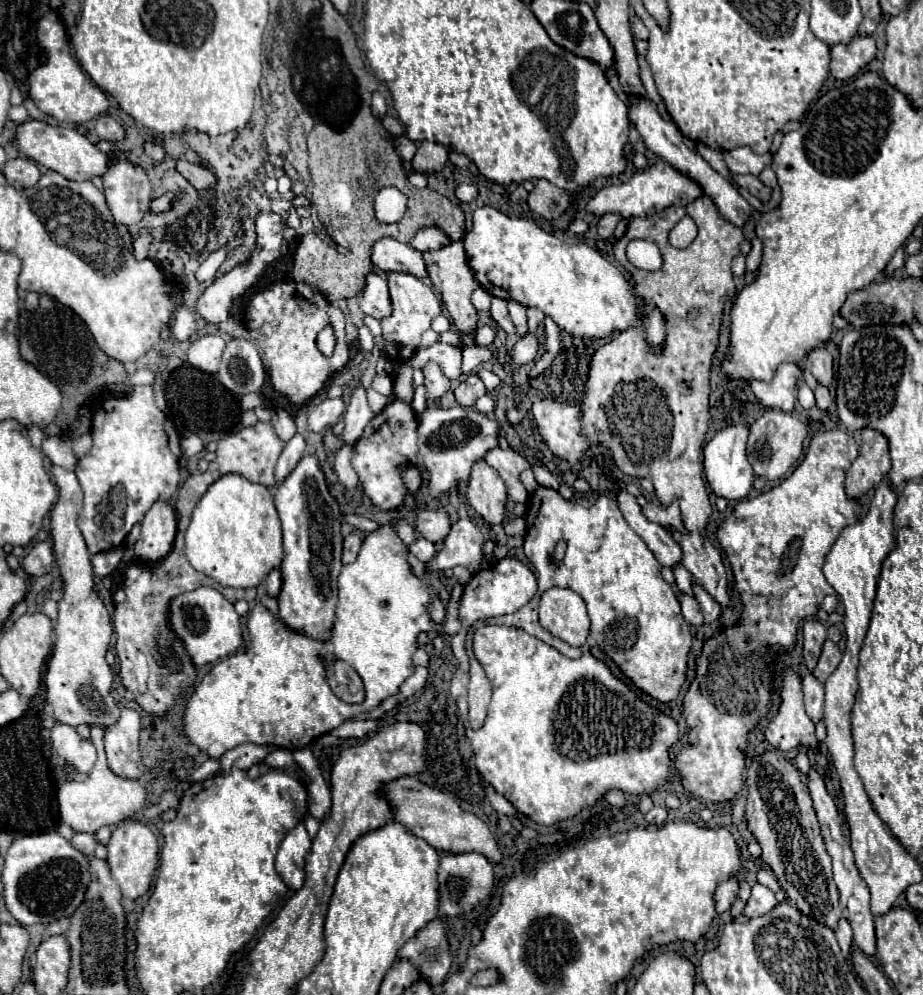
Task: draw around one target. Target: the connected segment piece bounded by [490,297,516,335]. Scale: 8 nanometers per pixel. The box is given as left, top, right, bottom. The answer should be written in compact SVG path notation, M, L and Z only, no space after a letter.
M492 297L492 309L490 309L490 313L492 313L492 319L494 319L508 335L514 335L514 333L516 333L514 323L512 323L512 319L510 319L510 315L508 315L508 307L506 307L506 301L504 301L504 299Z

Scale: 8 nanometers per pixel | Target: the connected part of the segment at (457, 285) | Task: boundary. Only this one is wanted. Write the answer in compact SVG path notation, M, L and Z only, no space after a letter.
M452 243L446 245L438 251L426 251L424 253L424 261L428 267L428 275L432 279L432 285L436 289L436 293L440 295L442 305L448 309L452 323L456 325L456 329L460 331L460 339L462 339L462 349L464 347L474 347L474 333L476 333L476 309L470 303L470 295L474 289L480 287L480 283L476 283L476 277L472 275L472 269L466 263L466 253L464 253L464 245L462 243Z

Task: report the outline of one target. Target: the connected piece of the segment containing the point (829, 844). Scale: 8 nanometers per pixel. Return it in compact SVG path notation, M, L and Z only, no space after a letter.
M814 767L810 769L810 775L808 775L808 789L810 789L812 801L814 801L814 811L816 811L820 829L822 829L826 851L832 857L834 883L836 883L836 887L840 891L842 913L844 913L844 917L848 919L848 923L850 923L850 927L854 931L854 943L858 945L858 949L864 955L872 957L876 953L876 935L874 935L874 917L872 917L872 911L870 911L870 891L868 891L868 885L864 883L864 879L858 873L858 867L856 867L856 861L854 861L854 851L852 851L850 841L846 839L846 835L842 831L842 821L838 817L838 809L836 809L832 797L826 791L824 777Z

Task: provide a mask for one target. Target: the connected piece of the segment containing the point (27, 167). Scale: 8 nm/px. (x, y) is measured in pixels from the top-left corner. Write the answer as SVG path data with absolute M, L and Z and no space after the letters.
M16 157L16 159L10 159L4 167L4 177L8 183L12 183L12 187L16 189L26 189L26 187L32 187L38 183L40 179L40 169L34 161L30 159L22 159L22 157Z

